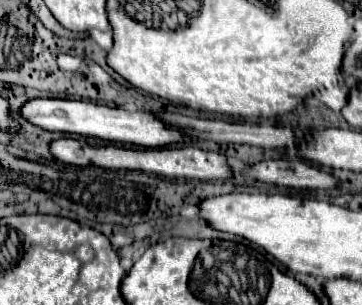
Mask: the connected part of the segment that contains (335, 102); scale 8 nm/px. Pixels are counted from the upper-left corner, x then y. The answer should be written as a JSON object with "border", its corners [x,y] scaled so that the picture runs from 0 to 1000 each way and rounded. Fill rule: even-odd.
{"border":[[[934,272],[928,285],[878,305],[878,325],[884,325],[895,344],[906,344],[912,357],[939,364],[945,344],[956,344],[956,285],[950,285],[945,272]]]}

